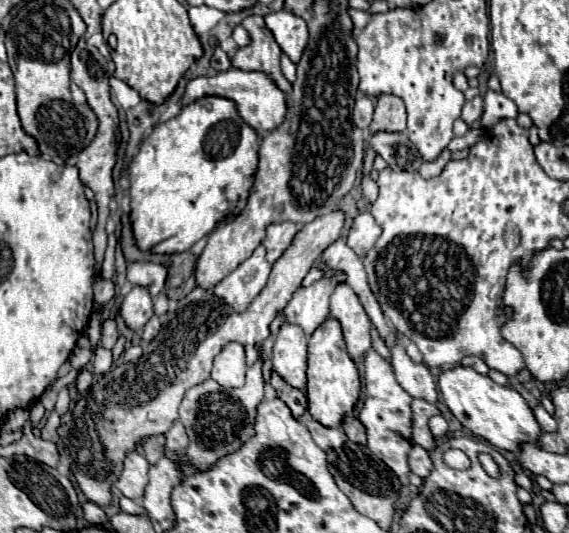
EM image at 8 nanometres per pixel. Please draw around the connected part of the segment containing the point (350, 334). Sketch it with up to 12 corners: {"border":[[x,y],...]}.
{"border":[[345,282],[331,294],[331,316],[339,320],[349,356],[371,348],[371,322]]}

